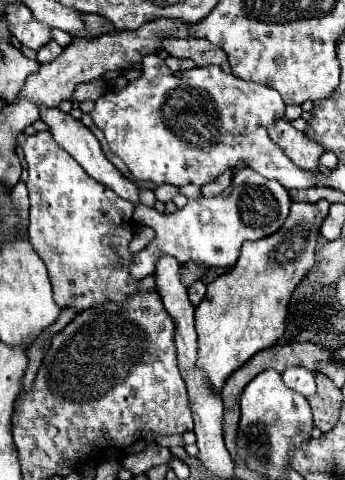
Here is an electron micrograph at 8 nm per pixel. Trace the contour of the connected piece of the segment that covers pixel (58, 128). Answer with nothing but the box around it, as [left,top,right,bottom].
[41,108,141,206]

